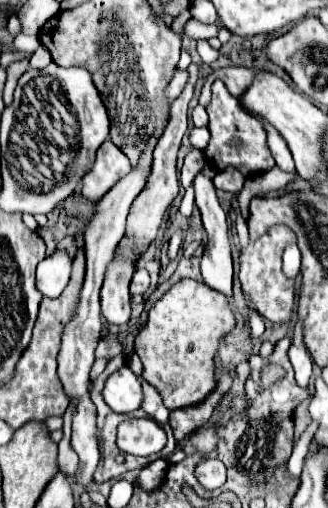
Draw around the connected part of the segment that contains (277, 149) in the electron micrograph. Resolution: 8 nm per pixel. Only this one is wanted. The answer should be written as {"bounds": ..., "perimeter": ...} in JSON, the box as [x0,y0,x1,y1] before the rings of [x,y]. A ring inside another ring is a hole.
{"bounds":[251,113,295,171],"perimeter":[[[251,113],[255,119],[261,121],[261,125],[267,129],[267,141],[269,141],[269,149],[271,149],[271,155],[275,159],[276,165],[279,165],[281,169],[289,169],[289,171],[295,171],[295,165],[293,165],[293,157],[289,153],[289,147],[285,145],[281,133],[277,133],[277,129],[273,129],[273,125],[269,125],[263,117],[257,117],[255,113]]]}

